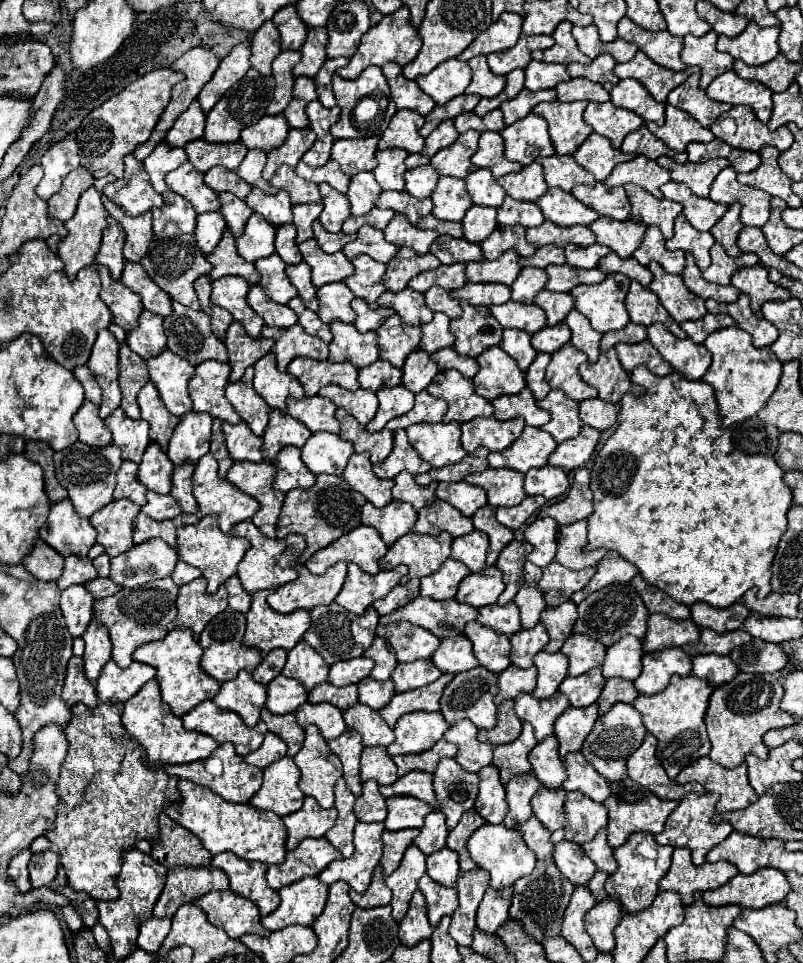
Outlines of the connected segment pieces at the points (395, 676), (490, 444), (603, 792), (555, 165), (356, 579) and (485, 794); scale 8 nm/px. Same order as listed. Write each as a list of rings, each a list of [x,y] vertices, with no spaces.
[[[416,660],[410,664],[400,662],[392,672],[392,682],[396,686],[396,692],[406,692],[430,684],[440,676],[442,672],[430,660]]]
[[[474,418],[462,424],[462,446],[466,452],[474,452],[478,446],[490,452],[500,452],[520,438],[524,430],[524,418],[512,418],[506,422],[490,418]]]
[[[570,752],[564,758],[564,764],[566,764],[566,772],[568,772],[568,778],[562,784],[564,790],[568,790],[568,792],[578,790],[596,802],[604,802],[608,798],[608,794],[610,794],[608,780],[604,776],[600,776],[586,762],[586,758],[580,752]]]
[[[548,156],[548,158],[538,158],[538,164],[544,168],[544,180],[548,186],[558,186],[564,192],[570,192],[578,184],[586,186],[596,186],[596,180],[592,174],[582,170],[570,156]]]
[[[348,564],[348,574],[340,594],[336,596],[336,602],[354,614],[364,614],[374,600],[386,596],[394,586],[398,586],[406,572],[406,566],[396,566],[394,570],[372,576],[360,570],[356,564]]]
[[[484,766],[484,770],[480,770],[478,776],[480,794],[476,800],[476,810],[488,824],[500,824],[508,812],[506,790],[500,782],[500,772],[496,766]]]

